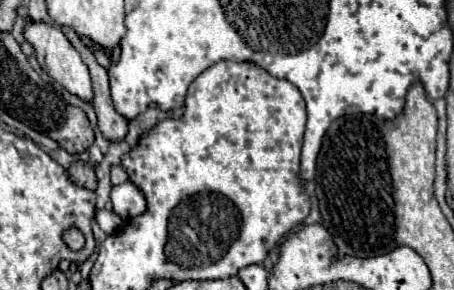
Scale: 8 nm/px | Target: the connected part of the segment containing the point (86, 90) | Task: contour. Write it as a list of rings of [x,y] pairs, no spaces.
[[[28,22],[24,36],[34,46],[36,56],[38,56],[38,64],[42,66],[42,70],[46,74],[50,74],[58,84],[62,84],[70,94],[78,96],[84,102],[92,102],[94,90],[92,90],[92,80],[90,80],[88,68],[80,60],[80,54],[74,50],[74,46],[68,42],[68,38],[62,34],[62,30],[58,26],[50,26],[44,22]]]

